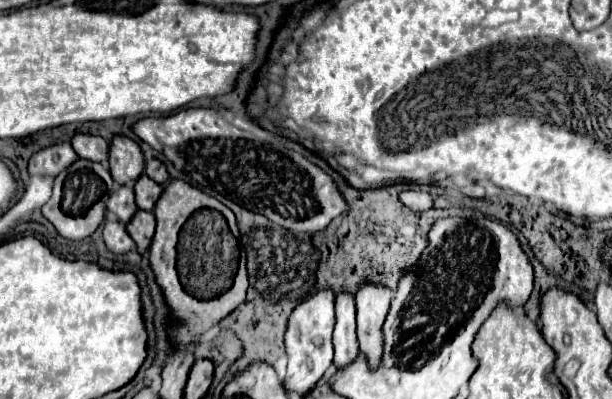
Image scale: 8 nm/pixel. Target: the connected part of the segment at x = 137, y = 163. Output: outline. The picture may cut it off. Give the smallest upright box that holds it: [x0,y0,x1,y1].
[109,134,145,184]

